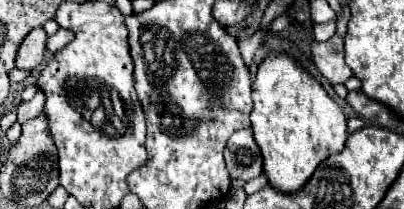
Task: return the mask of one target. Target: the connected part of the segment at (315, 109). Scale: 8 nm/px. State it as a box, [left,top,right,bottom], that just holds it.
[253,52,349,192]

